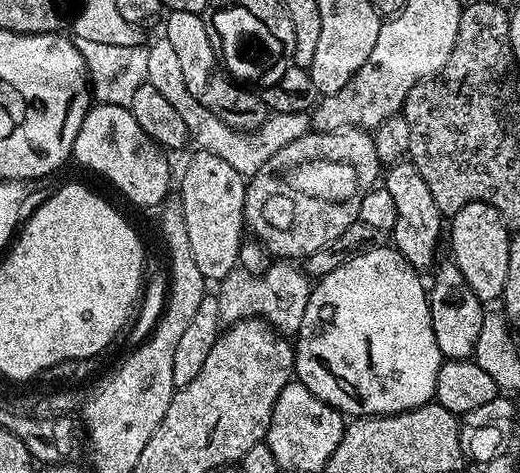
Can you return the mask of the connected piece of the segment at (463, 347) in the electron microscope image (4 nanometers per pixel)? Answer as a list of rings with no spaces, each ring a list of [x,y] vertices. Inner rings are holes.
[[[453,263],[441,265],[433,270],[434,282],[429,282],[428,285],[432,331],[436,335],[436,347],[440,347],[445,360],[468,361],[473,358],[476,351],[476,341],[480,339],[480,327],[484,323],[487,310],[476,295],[476,291],[468,287],[468,279],[460,275],[460,271]]]

